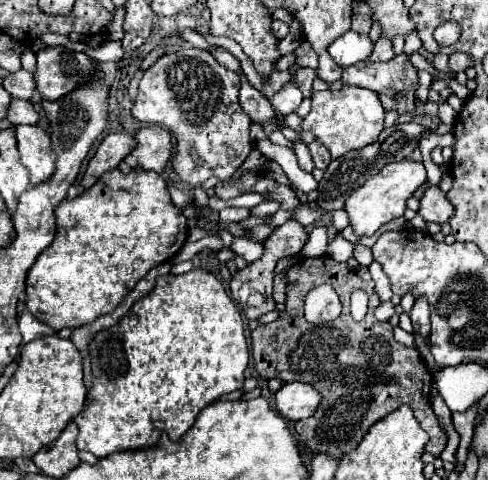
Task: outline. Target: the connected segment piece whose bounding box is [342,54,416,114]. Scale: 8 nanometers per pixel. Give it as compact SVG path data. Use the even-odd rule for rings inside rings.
M400 54L388 62L358 62L350 68L342 70L342 82L350 86L362 86L376 90L384 110L398 110L400 114L414 110L414 94L416 94L416 68L408 62L406 54ZM402 76L402 80L400 80ZM404 96L404 100L402 100Z

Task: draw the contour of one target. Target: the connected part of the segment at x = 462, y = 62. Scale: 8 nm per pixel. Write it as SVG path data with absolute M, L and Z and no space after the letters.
M454 52L450 58L450 68L452 72L464 72L466 68L472 66L472 56L464 54L464 52Z

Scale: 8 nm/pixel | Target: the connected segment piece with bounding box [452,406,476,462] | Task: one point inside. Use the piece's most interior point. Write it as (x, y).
(464, 423)

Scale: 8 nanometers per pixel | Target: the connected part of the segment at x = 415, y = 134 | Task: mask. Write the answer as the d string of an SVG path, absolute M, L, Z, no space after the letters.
M414 122L410 124L394 124L390 128L384 128L382 134L378 136L376 142L372 142L370 146L364 146L360 150L350 150L346 152L342 158L338 160L332 160L330 166L326 168L324 172L324 178L320 180L318 184L318 198L316 198L316 204L322 206L324 212L332 212L332 210L340 210L344 208L344 202L346 198L356 190L360 188L370 176L378 174L386 164L390 162L398 162L398 160L404 160L404 158L410 158L410 154L418 148L418 142L420 142L420 136L422 132L426 132L424 126L418 126Z

